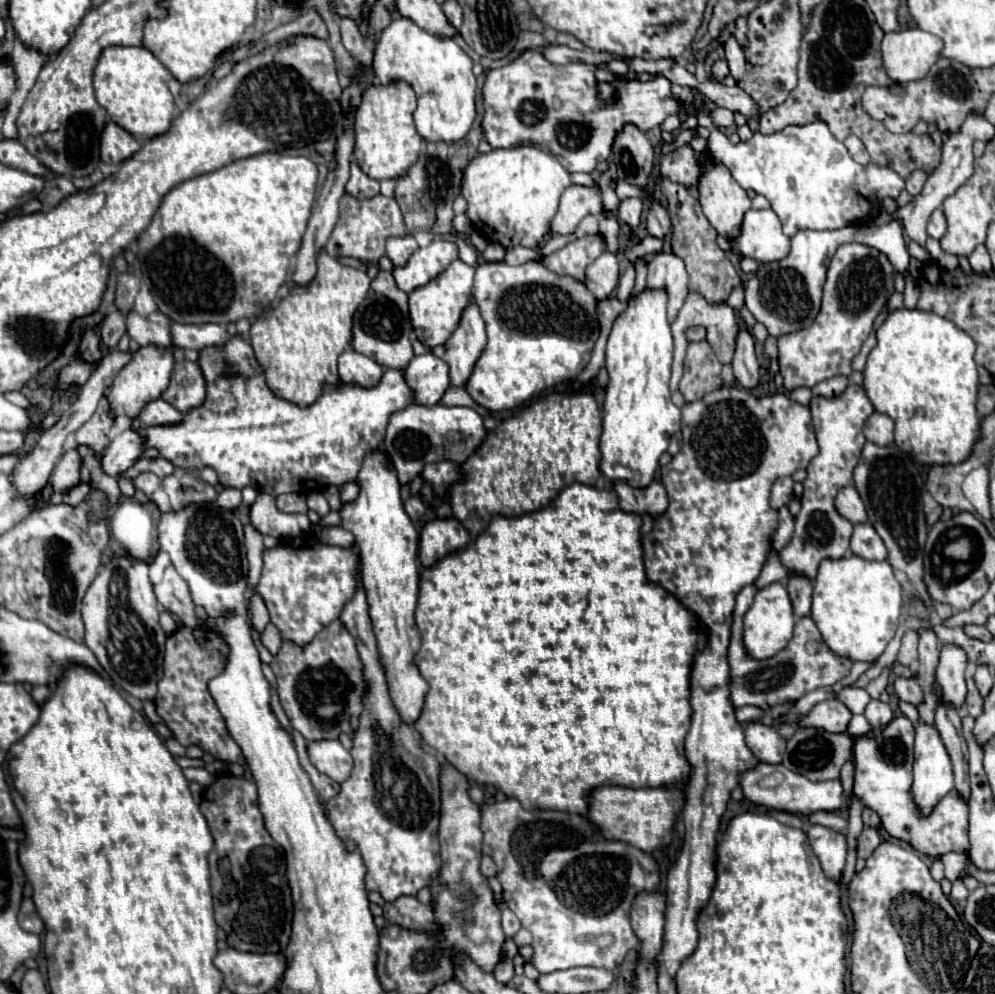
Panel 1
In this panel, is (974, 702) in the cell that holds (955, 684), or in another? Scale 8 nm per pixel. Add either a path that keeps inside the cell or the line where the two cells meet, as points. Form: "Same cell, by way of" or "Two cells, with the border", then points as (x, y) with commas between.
Two cells, with the border (963, 709), (968, 691), (966, 686), (966, 674), (969, 670)

